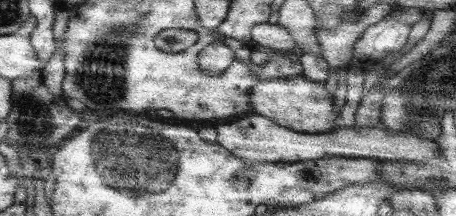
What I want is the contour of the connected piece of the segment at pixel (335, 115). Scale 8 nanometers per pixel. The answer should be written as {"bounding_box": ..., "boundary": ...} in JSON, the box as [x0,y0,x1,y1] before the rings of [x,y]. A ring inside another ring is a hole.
{"bounding_box":[252,77,342,135],"boundary":[[[288,77],[288,79],[258,83],[258,87],[252,89],[252,113],[274,119],[280,127],[288,127],[308,135],[318,135],[318,133],[328,135],[342,129],[340,125],[342,109],[338,113],[334,95],[328,93],[326,83],[320,81],[316,83],[306,77]]]}

